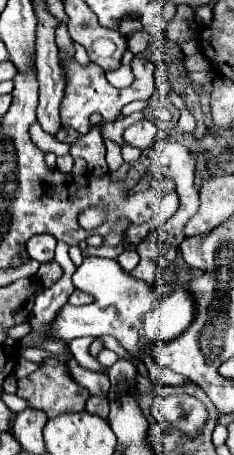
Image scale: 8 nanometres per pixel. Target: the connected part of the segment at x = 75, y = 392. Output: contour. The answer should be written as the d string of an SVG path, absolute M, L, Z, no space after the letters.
M44 359L44 361L40 363L40 367L38 367L32 375L20 379L20 381L18 381L18 393L16 393L16 395L18 395L18 397L24 397L24 399L30 403L30 407L46 411L46 415L48 415L50 419L56 417L56 415L60 415L60 413L66 413L66 411L82 411L82 409L86 407L88 397L90 397L90 393L88 393L84 387L80 387L80 385L68 375L66 363L62 363L62 361L58 361L58 359Z

